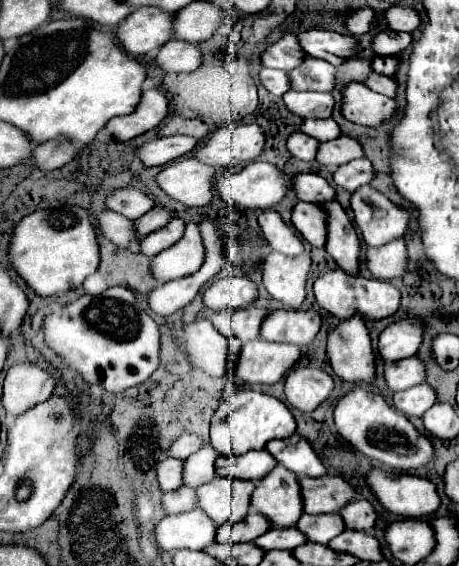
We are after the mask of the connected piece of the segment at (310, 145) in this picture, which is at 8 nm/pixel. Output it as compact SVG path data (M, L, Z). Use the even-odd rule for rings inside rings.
M296 132L296 134L292 134L292 138L288 138L290 154L300 160L314 160L318 146L320 146L320 142L304 132Z

